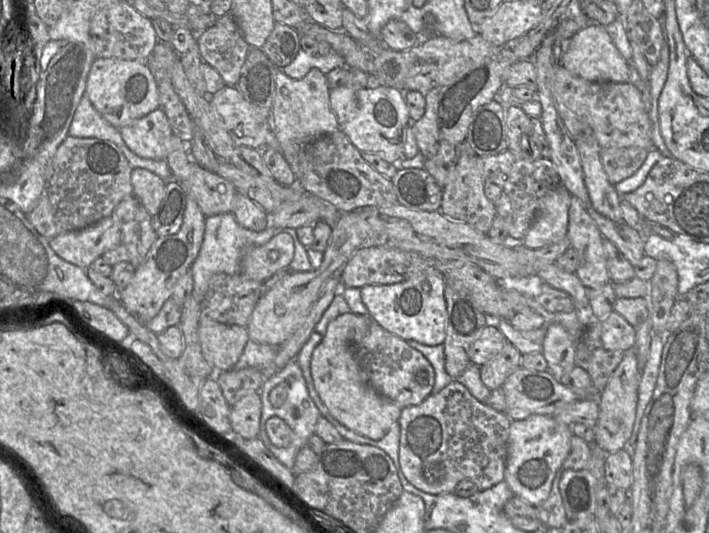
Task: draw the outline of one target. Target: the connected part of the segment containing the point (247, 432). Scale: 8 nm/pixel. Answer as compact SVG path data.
M259 393L243 396L231 407L230 424L232 430L244 438L257 438L260 431L262 401Z

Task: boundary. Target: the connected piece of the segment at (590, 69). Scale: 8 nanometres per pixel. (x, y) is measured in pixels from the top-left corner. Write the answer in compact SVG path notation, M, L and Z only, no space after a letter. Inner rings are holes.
M589 23L570 39L558 63L572 74L592 82L623 83L630 80L629 64L619 53L605 27L595 23Z

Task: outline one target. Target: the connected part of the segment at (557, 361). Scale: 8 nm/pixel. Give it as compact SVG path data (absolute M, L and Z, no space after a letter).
M548 324L541 353L547 361L547 371L558 381L563 375L569 373L576 367L576 343L577 339L575 339L561 324Z

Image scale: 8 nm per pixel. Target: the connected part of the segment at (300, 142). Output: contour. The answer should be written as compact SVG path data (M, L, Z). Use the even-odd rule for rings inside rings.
M317 68L311 69L301 79L292 79L282 69L276 75L276 92L270 112L270 131L274 134L279 150L290 164L297 178L298 152L301 147L323 135L337 132L339 124L330 107L331 87L326 74Z

